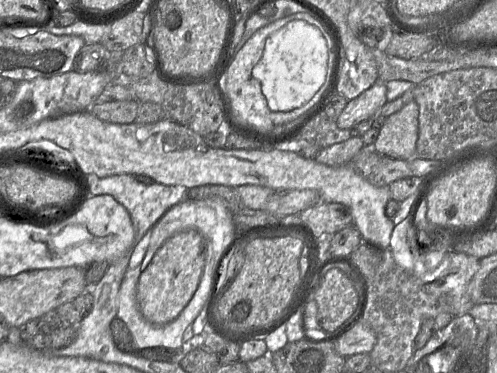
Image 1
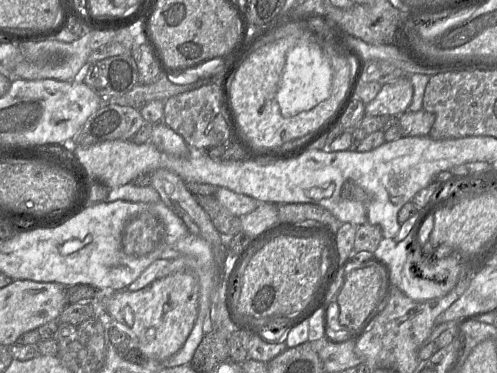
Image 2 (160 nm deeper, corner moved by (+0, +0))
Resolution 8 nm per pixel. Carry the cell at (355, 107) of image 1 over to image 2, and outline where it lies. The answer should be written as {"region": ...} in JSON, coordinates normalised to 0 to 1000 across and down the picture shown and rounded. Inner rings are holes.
{"region":[[[821,209],[769,228],[759,257],[734,282],[738,311],[805,311],[819,298],[831,260],[831,231]]]}

